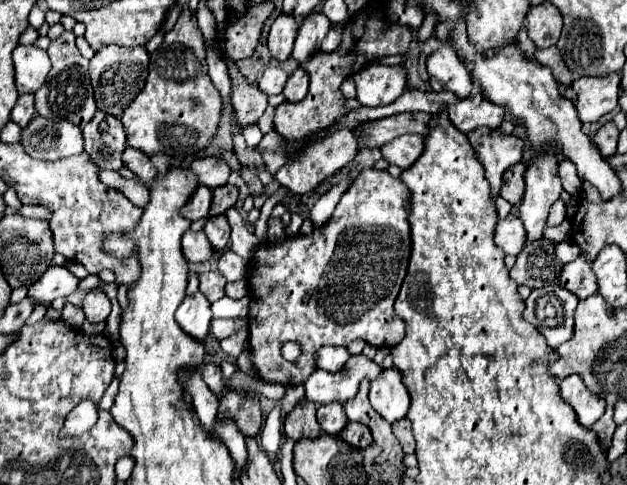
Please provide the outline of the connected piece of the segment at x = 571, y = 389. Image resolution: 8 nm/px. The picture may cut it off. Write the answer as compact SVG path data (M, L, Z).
M570 375L566 379L560 379L558 387L560 387L560 397L568 405L572 405L572 409L576 411L580 425L592 427L602 417L604 401L598 395L590 393L578 375Z

